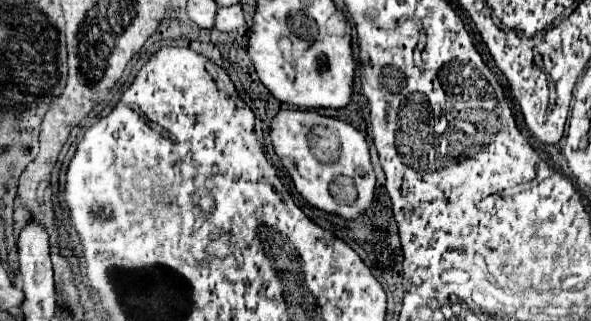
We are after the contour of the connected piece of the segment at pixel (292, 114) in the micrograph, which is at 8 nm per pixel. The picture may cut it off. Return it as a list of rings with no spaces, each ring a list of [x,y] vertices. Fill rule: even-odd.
[[[282,110],[282,112],[278,112],[276,114],[276,118],[272,120],[272,130],[270,130],[270,138],[272,138],[272,144],[274,144],[274,152],[278,154],[278,158],[282,160],[282,164],[284,164],[284,168],[290,172],[290,176],[292,176],[292,180],[294,180],[294,186],[296,186],[296,190],[298,190],[298,194],[310,204],[310,206],[314,206],[314,208],[318,208],[318,210],[322,210],[322,212],[326,212],[326,214],[336,214],[336,216],[340,216],[340,218],[344,218],[344,220],[356,220],[358,216],[362,216],[370,206],[372,206],[372,200],[374,200],[374,194],[376,194],[376,174],[374,174],[374,168],[372,168],[372,162],[370,162],[370,152],[368,152],[368,144],[366,144],[366,138],[356,130],[356,128],[352,128],[348,122],[342,122],[342,120],[338,120],[338,118],[326,118],[326,116],[320,116],[318,112],[314,112],[314,110]],[[326,154],[338,154],[338,158],[336,158],[336,162],[330,162],[330,158],[326,156]],[[336,176],[350,176],[352,180],[354,180],[354,184],[356,184],[356,188],[358,188],[358,200],[352,204],[352,206],[340,206],[340,204],[336,204],[336,200],[330,196],[330,192],[328,192],[328,186],[330,186],[330,182],[336,178]]]

